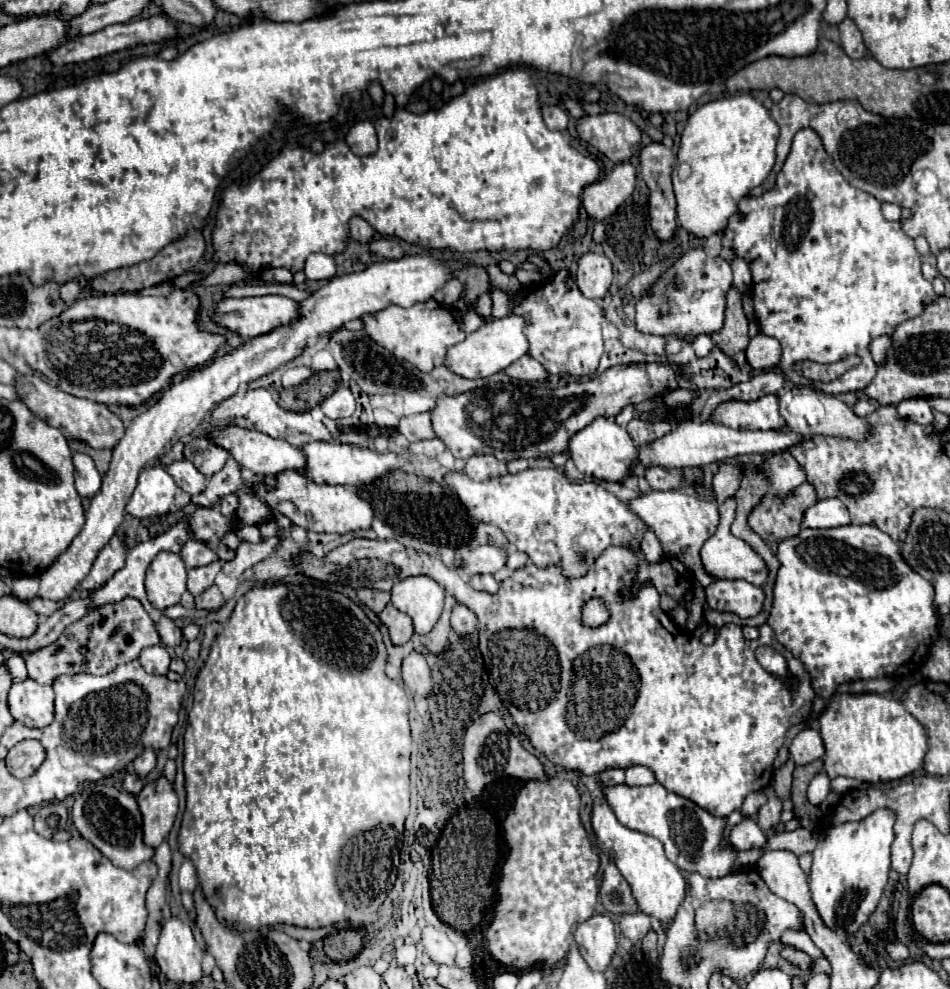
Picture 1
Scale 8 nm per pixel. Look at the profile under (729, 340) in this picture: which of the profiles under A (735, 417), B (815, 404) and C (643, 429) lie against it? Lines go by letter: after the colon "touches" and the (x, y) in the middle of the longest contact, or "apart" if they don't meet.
A: apart
B: apart
C: apart

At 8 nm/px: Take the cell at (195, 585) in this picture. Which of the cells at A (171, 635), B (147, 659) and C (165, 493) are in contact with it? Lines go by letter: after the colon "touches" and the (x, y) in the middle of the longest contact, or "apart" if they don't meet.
A: apart
B: apart
C: apart

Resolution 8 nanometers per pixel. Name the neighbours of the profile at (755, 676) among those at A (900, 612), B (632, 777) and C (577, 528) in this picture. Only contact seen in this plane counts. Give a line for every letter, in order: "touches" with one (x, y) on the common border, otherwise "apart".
A: touches (798, 658)
B: touches (647, 767)
C: touches (588, 565)

